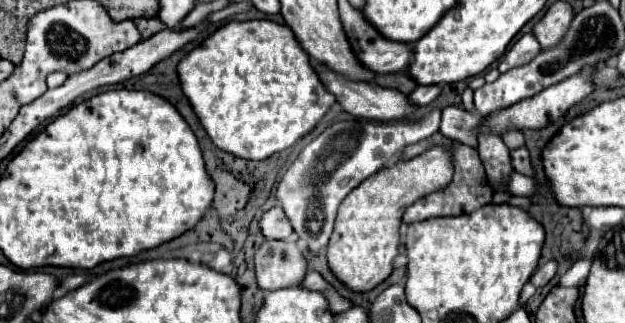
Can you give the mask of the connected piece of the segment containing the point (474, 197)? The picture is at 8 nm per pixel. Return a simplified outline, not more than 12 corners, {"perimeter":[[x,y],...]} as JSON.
{"perimeter":[[454,143],[452,181],[404,211],[404,223],[490,203],[474,147]]}

